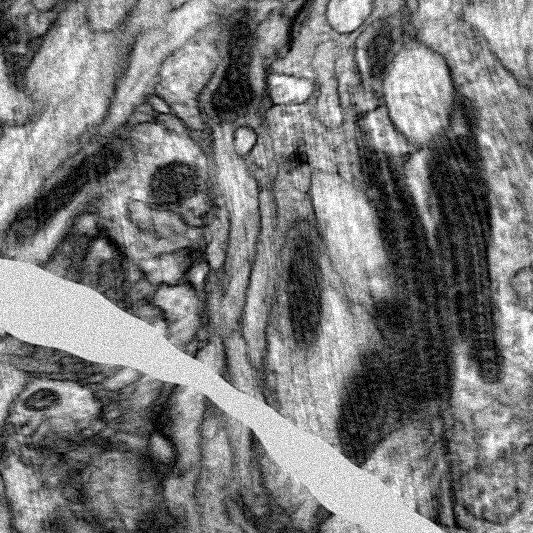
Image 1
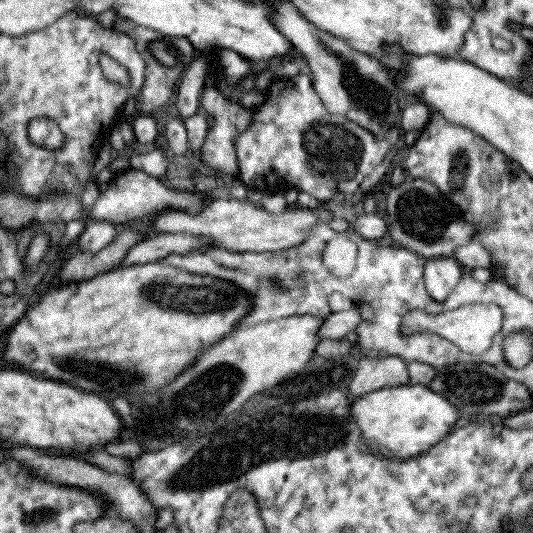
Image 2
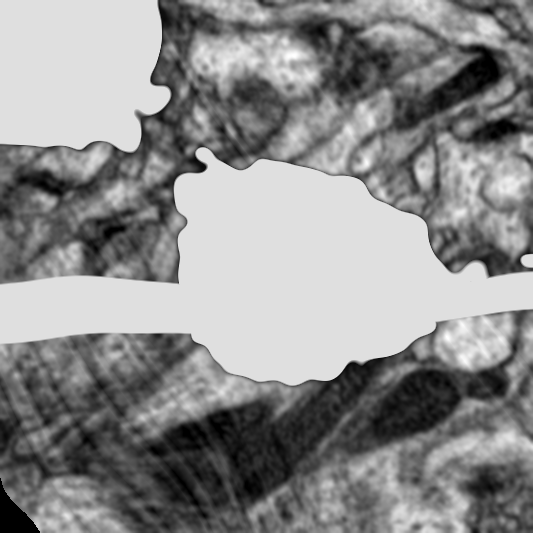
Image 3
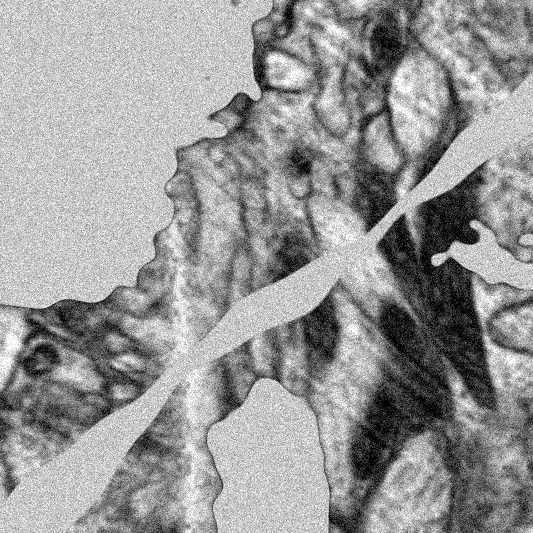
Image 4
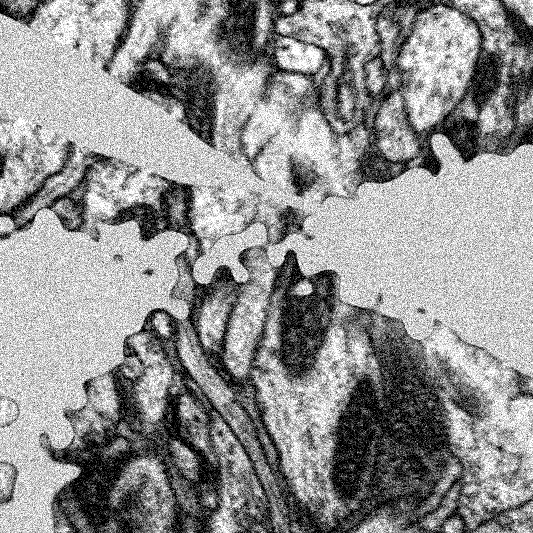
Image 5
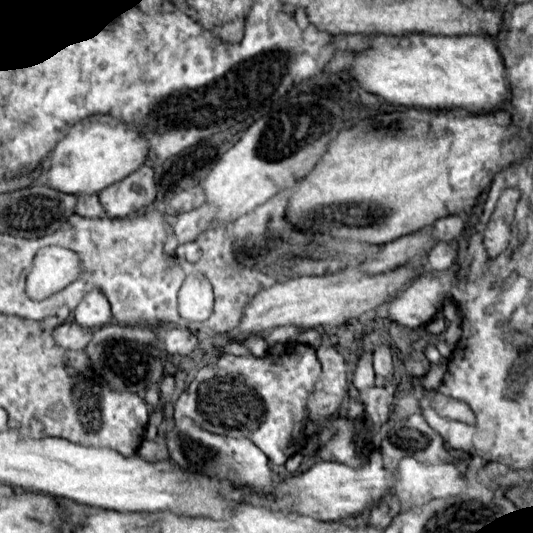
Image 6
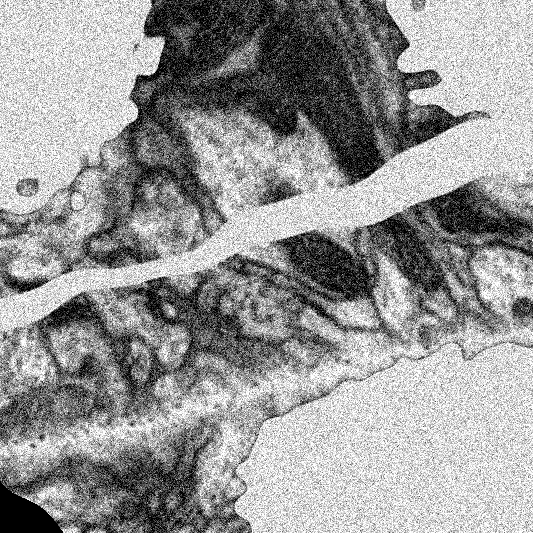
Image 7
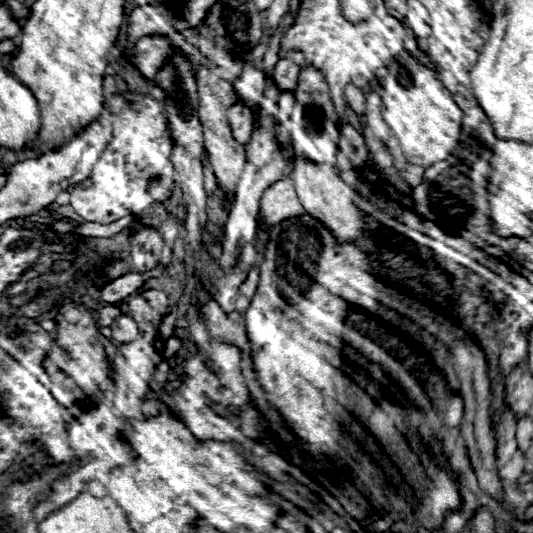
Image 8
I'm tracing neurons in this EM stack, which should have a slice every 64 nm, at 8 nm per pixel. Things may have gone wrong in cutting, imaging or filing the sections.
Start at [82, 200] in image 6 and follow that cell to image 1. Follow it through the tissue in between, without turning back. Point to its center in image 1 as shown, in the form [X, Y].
[362, 102]

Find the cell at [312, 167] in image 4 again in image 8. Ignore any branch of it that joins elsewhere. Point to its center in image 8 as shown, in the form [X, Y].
[314, 123]

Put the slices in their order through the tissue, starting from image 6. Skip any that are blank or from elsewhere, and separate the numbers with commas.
6, 2, 4, 1, 5, 3, 8, 7

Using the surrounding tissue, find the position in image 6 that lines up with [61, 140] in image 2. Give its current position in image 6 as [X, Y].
[499, 334]

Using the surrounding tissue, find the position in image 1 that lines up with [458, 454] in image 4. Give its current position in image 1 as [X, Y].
[453, 435]

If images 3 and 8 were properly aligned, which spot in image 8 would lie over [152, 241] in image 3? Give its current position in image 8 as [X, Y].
[192, 362]

